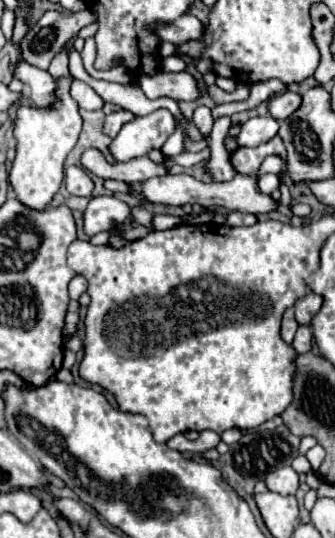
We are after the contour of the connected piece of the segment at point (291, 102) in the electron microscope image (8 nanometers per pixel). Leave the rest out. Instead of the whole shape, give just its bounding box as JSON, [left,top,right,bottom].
[268,91,302,121]

